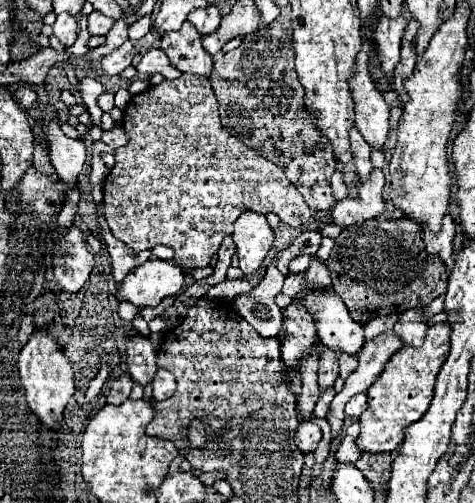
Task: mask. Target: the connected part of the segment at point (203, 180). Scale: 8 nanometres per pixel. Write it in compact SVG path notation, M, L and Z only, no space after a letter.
M182 74L176 80L164 80L132 96L124 110L122 128L128 142L114 150L116 164L102 188L104 218L112 234L134 250L152 250L156 244L164 244L174 248L176 264L184 266L184 270L196 270L210 264L222 240L232 234L236 218L246 210L260 214L274 212L292 228L304 226L314 216L302 194L298 194L294 184L284 176L282 168L244 146L222 128L218 100L206 76Z

